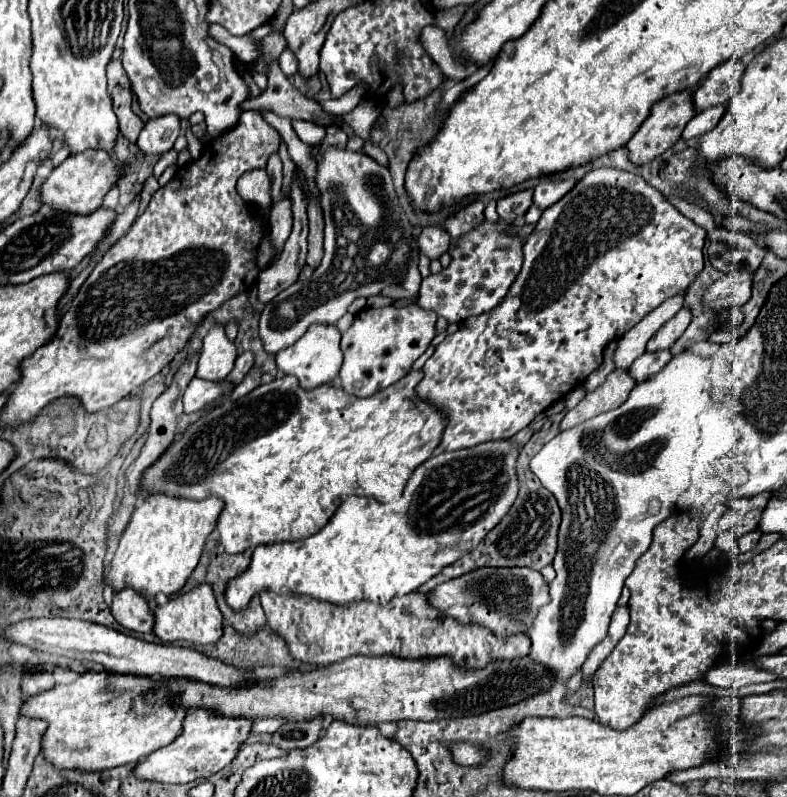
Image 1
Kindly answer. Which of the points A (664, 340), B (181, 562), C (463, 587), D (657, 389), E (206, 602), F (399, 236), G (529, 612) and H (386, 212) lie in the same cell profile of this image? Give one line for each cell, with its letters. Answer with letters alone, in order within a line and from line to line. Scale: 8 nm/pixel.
A
B
C G
D
E
F H

